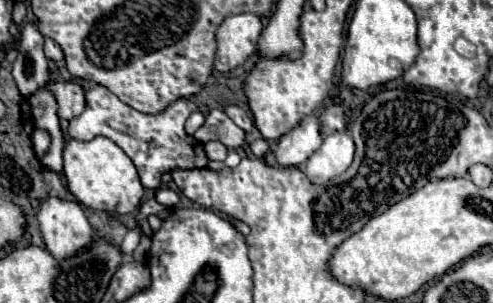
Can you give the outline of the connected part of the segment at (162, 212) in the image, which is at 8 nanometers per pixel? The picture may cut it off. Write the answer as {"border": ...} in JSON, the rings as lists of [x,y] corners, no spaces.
{"border":[[[147,199],[147,201],[143,201],[143,205],[141,205],[141,211],[139,211],[139,215],[137,215],[137,221],[143,225],[143,233],[145,235],[151,235],[153,231],[151,231],[151,227],[147,225],[147,215],[157,215],[159,219],[165,219],[167,215],[169,215],[169,209],[167,207],[163,207],[157,199]]]}

